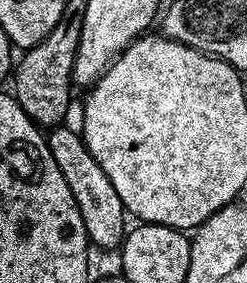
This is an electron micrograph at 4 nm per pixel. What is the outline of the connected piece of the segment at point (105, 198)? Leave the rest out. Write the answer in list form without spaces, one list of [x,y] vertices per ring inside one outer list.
[[[57,126],[48,133],[47,139],[51,158],[55,158],[55,166],[63,174],[71,194],[75,194],[75,206],[79,206],[79,214],[83,218],[85,232],[89,235],[90,245],[101,248],[116,249],[125,239],[127,231],[127,213],[119,194],[115,194],[115,186],[111,186],[111,178],[103,174],[103,166],[95,162],[91,150],[87,150],[85,139],[76,127]]]

